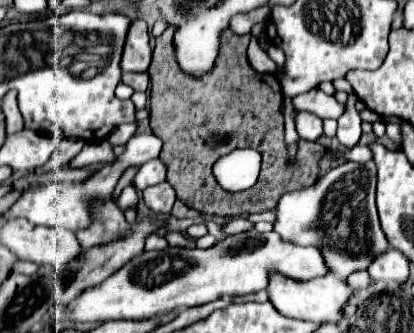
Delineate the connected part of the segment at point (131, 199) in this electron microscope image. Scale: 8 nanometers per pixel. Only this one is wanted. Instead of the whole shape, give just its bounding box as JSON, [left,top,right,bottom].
[116,186,140,210]

